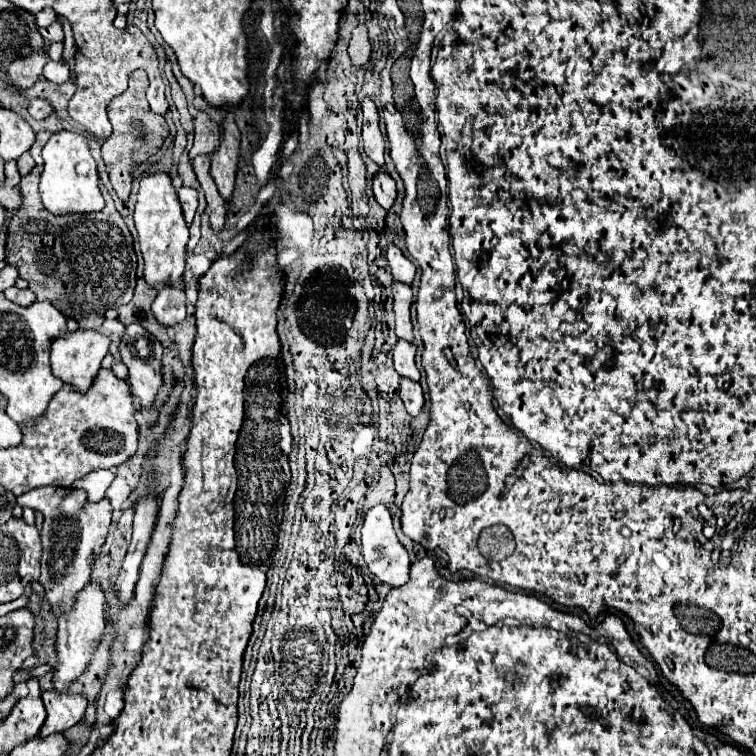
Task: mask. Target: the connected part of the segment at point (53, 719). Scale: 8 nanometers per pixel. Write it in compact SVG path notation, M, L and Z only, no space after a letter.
M45 691L43 703L47 709L47 719L39 731L39 737L53 733L63 733L83 719L87 699L83 695L69 695L57 691Z

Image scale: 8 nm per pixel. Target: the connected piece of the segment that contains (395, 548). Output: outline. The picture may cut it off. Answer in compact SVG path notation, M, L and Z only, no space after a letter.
M375 505L367 511L363 529L361 529L361 553L365 557L365 565L371 569L373 575L377 575L383 583L391 587L405 585L409 579L409 553L401 545L401 541L395 535L391 511L385 505Z

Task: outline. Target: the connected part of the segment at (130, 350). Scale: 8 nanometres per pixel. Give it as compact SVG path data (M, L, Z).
M139 323L125 327L125 335L119 343L121 361L129 369L129 385L141 399L141 405L151 405L157 389L161 387L161 355L163 347L149 331Z

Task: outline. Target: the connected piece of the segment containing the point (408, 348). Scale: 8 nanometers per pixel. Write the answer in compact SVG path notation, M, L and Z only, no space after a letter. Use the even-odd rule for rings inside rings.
M399 339L395 349L393 349L393 359L395 359L395 371L401 377L409 377L413 381L419 381L419 369L415 365L415 355L417 355L417 345L409 343L405 339Z

